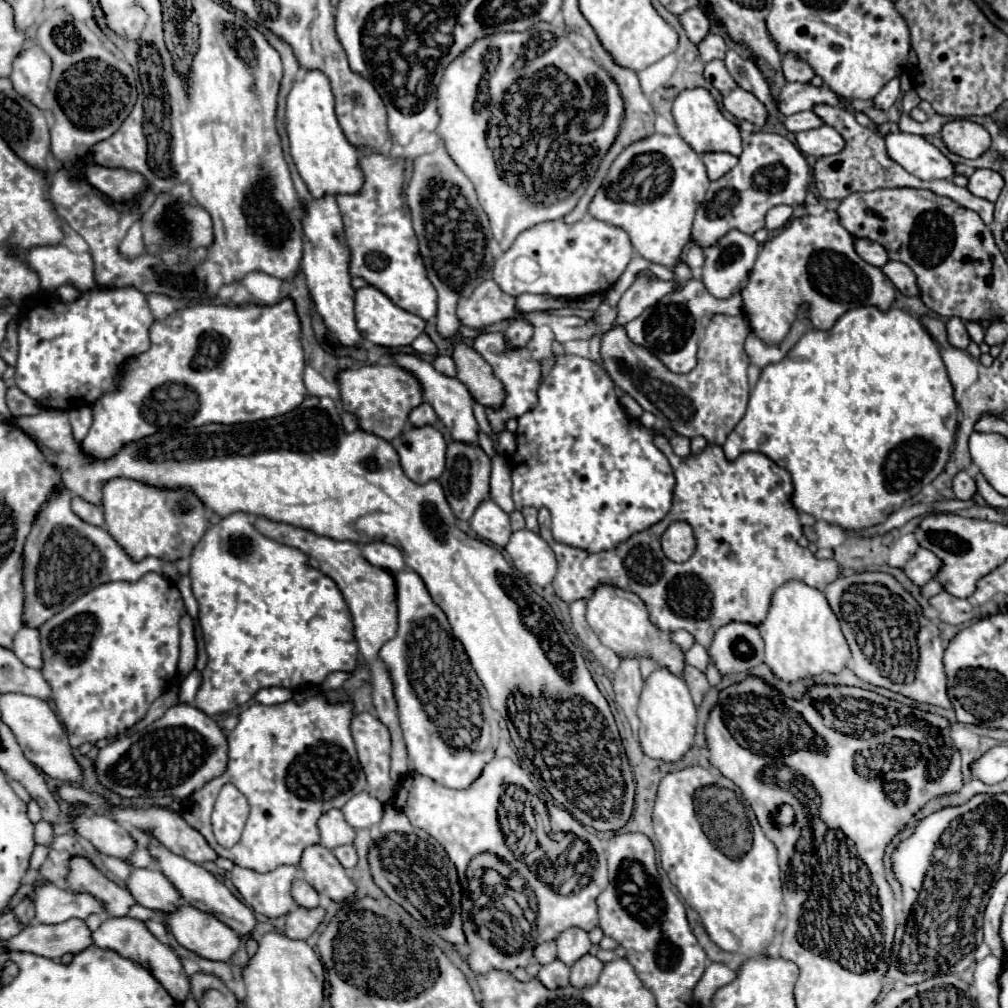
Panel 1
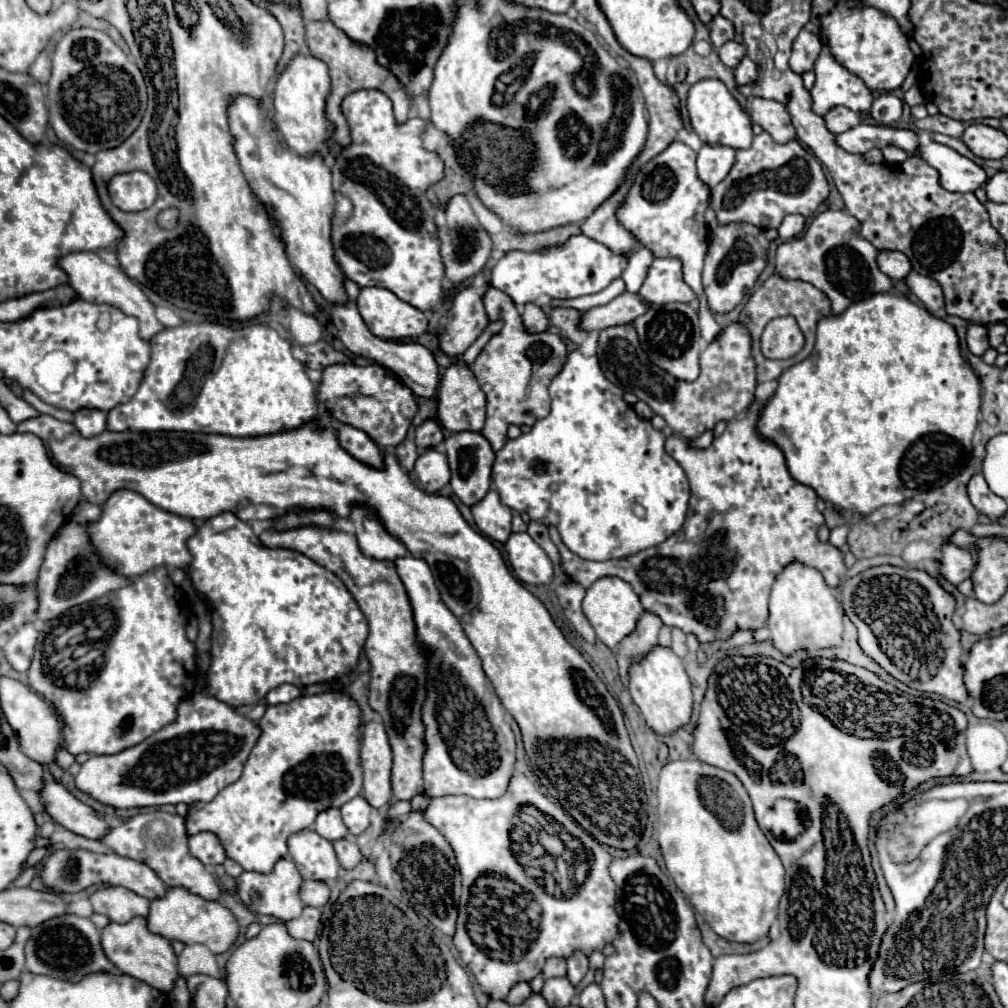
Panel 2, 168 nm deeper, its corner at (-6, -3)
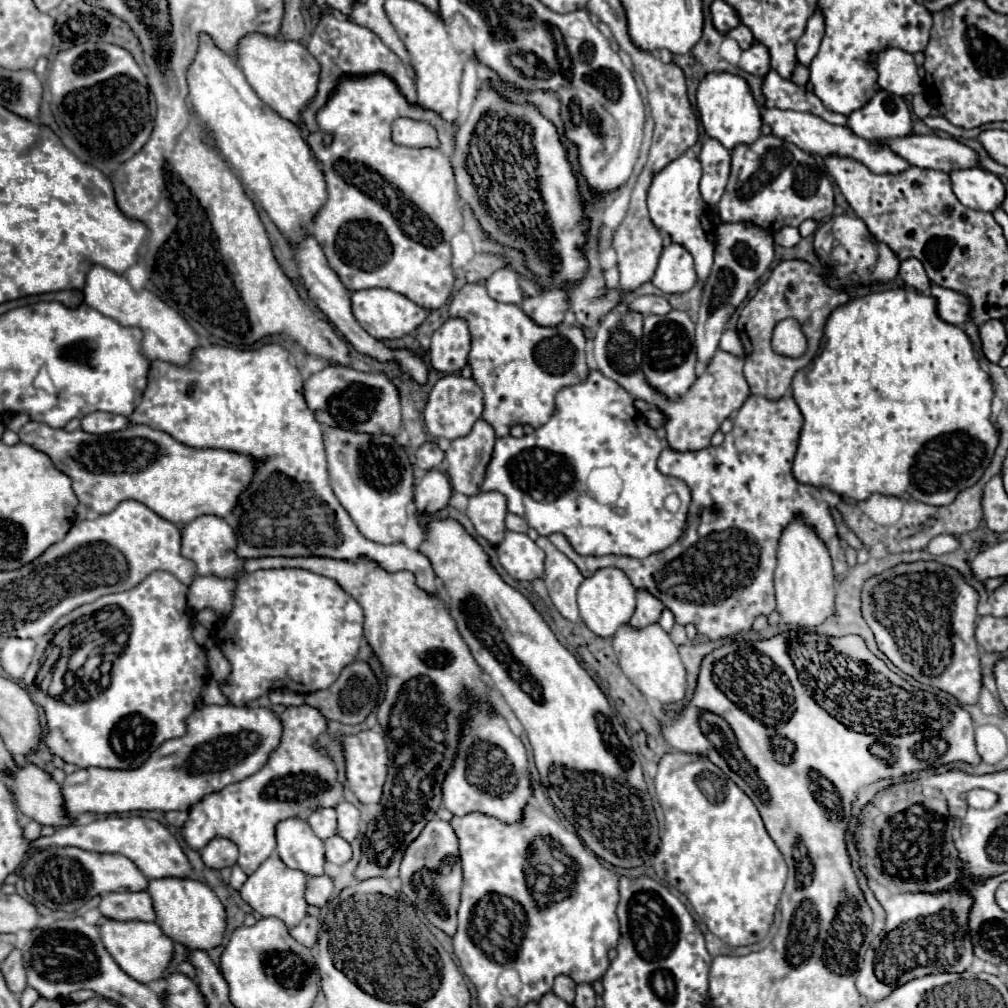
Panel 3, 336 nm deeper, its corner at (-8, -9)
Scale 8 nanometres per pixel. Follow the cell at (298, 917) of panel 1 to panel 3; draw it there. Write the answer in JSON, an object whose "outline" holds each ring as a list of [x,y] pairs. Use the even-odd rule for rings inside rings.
{"outline":[[[305,916],[301,920],[301,924],[297,924],[295,928],[289,930],[289,934],[303,946],[311,948],[317,942],[317,934],[319,934],[319,920],[315,916]]]}

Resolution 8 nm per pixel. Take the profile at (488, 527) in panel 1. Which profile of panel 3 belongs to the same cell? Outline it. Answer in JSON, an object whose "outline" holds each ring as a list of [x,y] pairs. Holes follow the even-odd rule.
{"outline":[[[477,492],[469,496],[469,504],[465,508],[473,528],[479,536],[483,536],[491,544],[499,544],[505,534],[505,514],[507,500],[499,492]]]}

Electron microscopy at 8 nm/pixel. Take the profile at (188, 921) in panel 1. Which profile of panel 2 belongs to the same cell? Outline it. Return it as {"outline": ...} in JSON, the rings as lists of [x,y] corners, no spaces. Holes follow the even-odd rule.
{"outline":[[[169,888],[163,898],[153,900],[149,906],[147,926],[153,934],[159,934],[167,940],[179,940],[183,944],[205,944],[213,954],[227,952],[239,936],[239,924],[235,916],[221,902],[205,900],[185,888]]]}

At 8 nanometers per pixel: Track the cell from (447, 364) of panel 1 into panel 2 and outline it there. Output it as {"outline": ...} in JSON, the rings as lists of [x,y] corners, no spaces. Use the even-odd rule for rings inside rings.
{"outline":[[[451,364],[443,378],[441,386],[437,392],[437,402],[439,402],[439,422],[445,426],[449,432],[481,432],[485,424],[485,394],[479,388],[471,368],[467,364]]]}

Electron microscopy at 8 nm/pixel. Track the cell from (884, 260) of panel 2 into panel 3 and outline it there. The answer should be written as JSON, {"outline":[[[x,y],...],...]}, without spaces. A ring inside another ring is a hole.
{"outline":[[[917,258],[903,260],[901,268],[899,268],[899,276],[905,280],[907,286],[911,286],[919,292],[927,292],[931,288],[931,280],[929,280],[923,264]]]}

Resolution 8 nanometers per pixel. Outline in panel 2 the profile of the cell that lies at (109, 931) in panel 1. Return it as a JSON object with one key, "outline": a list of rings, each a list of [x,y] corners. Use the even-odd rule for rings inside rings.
{"outline":[[[135,916],[127,924],[117,924],[111,922],[109,926],[103,928],[101,932],[101,946],[105,956],[109,958],[111,964],[123,974],[131,974],[133,978],[147,982],[149,986],[161,990],[161,992],[171,992],[175,988],[175,980],[179,978],[179,968],[177,968],[177,956],[171,948],[171,942],[159,934],[151,934],[147,928],[147,920],[141,916]]]}

